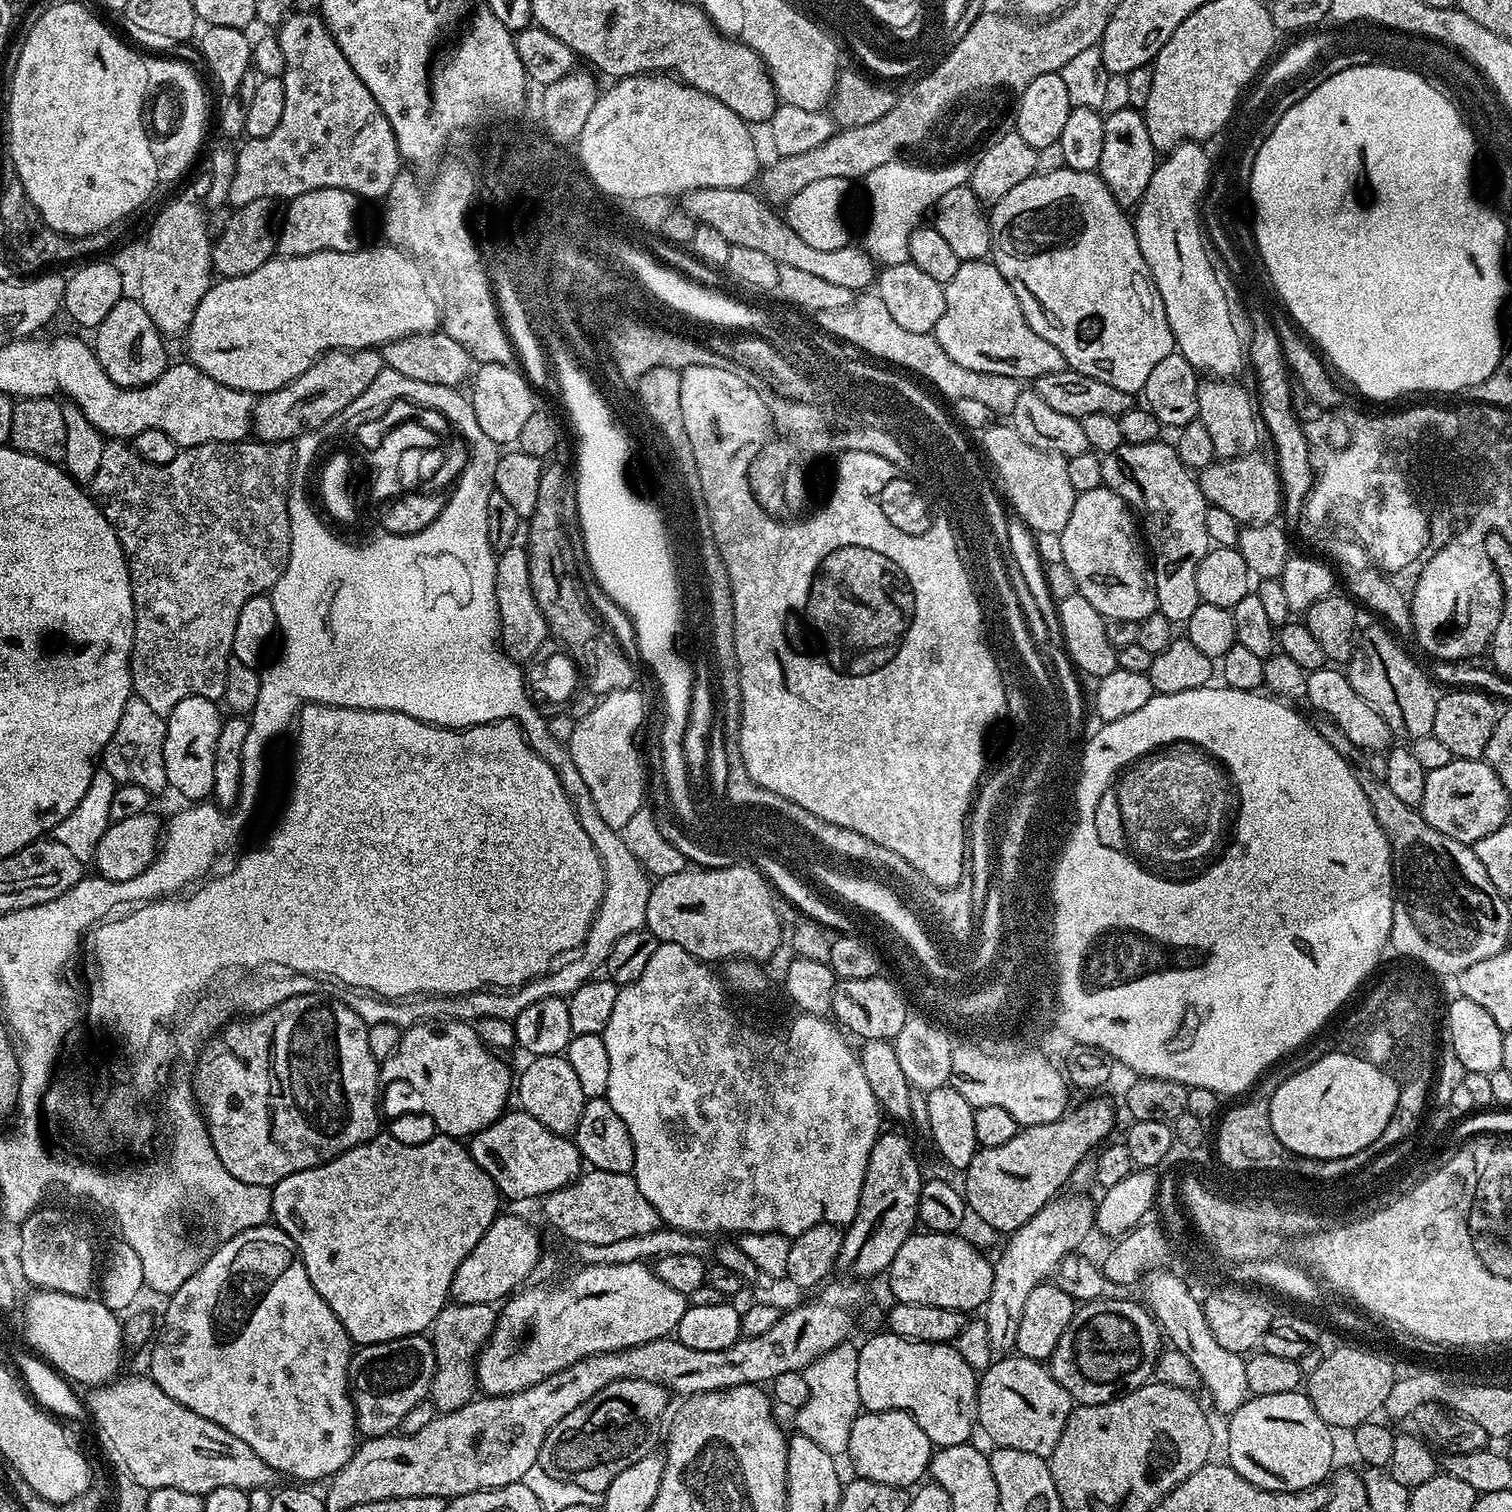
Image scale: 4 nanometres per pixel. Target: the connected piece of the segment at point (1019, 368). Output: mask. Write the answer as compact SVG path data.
M991 259L961 260L958 266L958 274L950 278L950 282L944 285L946 294L946 310L942 310L942 318L938 318L938 326L934 333L938 346L958 362L958 366L966 366L966 370L982 370L990 374L1006 374L1010 378L1021 382L1034 382L1042 374L1054 374L1065 371L1066 365L1062 354L1046 342L1026 322L1022 314L1022 306L1010 290L1010 282L1002 278Z

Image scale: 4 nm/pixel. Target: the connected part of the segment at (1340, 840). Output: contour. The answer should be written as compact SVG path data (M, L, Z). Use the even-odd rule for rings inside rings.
M1205 686L1205 687L1202 687L1202 688L1199 688L1199 689L1198 689L1198 690L1182 690L1182 694L1153 694L1153 696L1152 696L1152 697L1151 697L1151 698L1150 698L1150 702L1146 702L1146 706L1142 706L1142 710L1134 710L1134 714L1126 714L1126 718L1118 718L1118 719L1117 719L1117 720L1115 720L1115 721L1114 721L1114 722L1110 722L1110 723L1109 723L1109 724L1104 724L1104 725L1103 725L1103 728L1102 728L1102 730L1100 730L1100 731L1097 731L1097 732L1096 732L1096 734L1097 734L1097 736L1098 736L1098 742L1094 742L1094 744L1093 744L1093 746L1092 746L1092 748L1091 748L1091 749L1090 749L1090 759L1088 759L1088 760L1086 760L1086 761L1085 761L1085 762L1084 762L1084 775L1085 775L1085 778L1084 778L1084 785L1082 785L1082 808L1081 808L1081 812L1080 812L1080 816L1079 816L1079 819L1078 819L1078 826L1076 826L1076 836L1075 836L1075 838L1074 838L1074 839L1073 839L1073 840L1072 840L1072 844L1071 844L1071 845L1070 845L1070 846L1069 846L1069 847L1067 847L1067 853L1066 853L1066 862L1065 862L1065 863L1063 863L1063 864L1062 864L1062 865L1061 865L1061 867L1062 867L1062 870L1060 870L1060 871L1059 871L1059 873L1057 873L1057 880L1056 880L1056 885L1055 885L1055 889L1056 889L1056 896L1057 896L1057 903L1058 903L1058 925L1057 925L1057 928L1056 928L1056 930L1055 930L1055 939L1056 939L1056 945L1054 945L1054 954L1055 954L1055 955L1056 955L1056 964L1057 964L1057 965L1058 965L1058 967L1059 967L1059 968L1060 968L1060 982L1061 982L1061 983L1060 983L1060 997L1061 997L1061 998L1062 998L1062 1003L1061 1003L1061 1004L1060 1004L1060 1009L1062 1009L1062 1022L1063 1022L1063 1024L1065 1024L1065 1026L1066 1026L1066 1027L1068 1027L1068 1029L1069 1029L1069 1030L1070 1030L1070 1031L1071 1031L1071 1033L1072 1033L1072 1034L1073 1034L1073 1042L1074 1042L1074 1044L1075 1044L1075 1045L1077 1045L1077 1044L1085 1044L1085 1045L1086 1045L1086 1046L1094 1046L1094 1047L1095 1047L1095 1048L1101 1048L1101 1049L1102 1049L1102 1050L1104 1050L1104 1051L1106 1051L1106 1052L1109 1052L1109 1054L1110 1054L1110 1055L1112 1055L1112 1056L1113 1056L1113 1057L1114 1057L1114 1059L1115 1059L1115 1060L1116 1060L1116 1063L1117 1063L1117 1065L1120 1065L1120 1066L1123 1066L1123 1067L1124 1067L1124 1064L1125 1064L1125 1066L1126 1066L1126 1067L1128 1067L1128 1068L1129 1068L1129 1070L1130 1070L1130 1071L1132 1071L1132 1072L1136 1072L1136 1073L1132 1073L1132 1074L1135 1074L1135 1075L1136 1075L1136 1076L1137 1076L1137 1077L1141 1077L1141 1076L1153 1076L1153 1077L1154 1077L1154 1078L1170 1078L1170 1079L1171 1079L1171 1080L1173 1080L1173 1081L1174 1081L1174 1082L1178 1082L1178 1083L1179 1083L1179 1084L1185 1084L1185 1085L1186 1085L1186 1087L1187 1087L1187 1088L1205 1088L1205 1089L1206 1089L1206 1090L1214 1090L1214 1091L1215 1091L1215 1092L1219 1092L1219 1093L1220 1093L1220 1095L1221 1095L1221 1097L1224 1097L1224 1098L1228 1098L1228 1096L1236 1096L1236 1095L1238 1095L1238 1094L1239 1094L1239 1092L1244 1092L1244 1091L1246 1091L1246 1090L1247 1090L1247 1088L1248 1088L1248 1087L1250 1087L1250 1089L1251 1089L1251 1088L1252 1088L1252 1087L1253 1087L1253 1085L1255 1085L1255 1084L1256 1084L1256 1083L1257 1083L1257 1081L1259 1081L1259 1080L1260 1080L1260 1079L1261 1079L1261 1077L1263 1077L1263 1076L1264 1076L1264 1075L1265 1075L1265 1073L1267 1073L1267 1072L1268 1072L1268 1071L1269 1071L1269 1069L1271 1069L1271 1068L1272 1068L1272 1067L1273 1067L1273 1066L1276 1066L1276 1065L1279 1065L1279 1064L1280 1064L1280 1063L1281 1063L1281 1061L1283 1061L1283 1060L1284 1060L1284 1059L1285 1059L1285 1057L1287 1057L1287 1056L1288 1056L1288 1055L1286 1055L1286 1054L1287 1054L1287 1052L1290 1052L1290 1053L1289 1053L1289 1054L1292 1054L1292 1053L1295 1053L1295 1052L1296 1052L1296 1051L1297 1051L1297 1049L1296 1049L1296 1050L1295 1050L1295 1048L1296 1048L1296 1047L1298 1047L1298 1046L1299 1046L1299 1044L1300 1044L1300 1043L1302 1043L1302 1044L1301 1044L1301 1045L1303 1045L1303 1044L1304 1044L1304 1043L1305 1043L1305 1042L1308 1042L1308 1041L1311 1041L1311 1040L1312 1040L1312 1039L1313 1039L1313 1037L1315 1037L1315 1036L1316 1036L1316 1035L1317 1035L1317 1033L1316 1033L1316 1034L1315 1034L1315 1032L1316 1032L1316 1031L1318 1031L1318 1030L1319 1030L1319 1028L1320 1028L1320 1027L1322 1027L1322 1026L1323 1026L1323 1024L1324 1024L1324 1023L1326 1023L1326 1022L1327 1022L1327 1020L1328 1020L1328 1019L1330 1019L1330 1018L1331 1018L1331 1016L1332 1016L1332 1015L1334 1015L1334 1014L1335 1014L1335 1012L1336 1012L1336 1011L1338 1011L1338 1010L1339 1010L1339 1008L1340 1008L1340 1007L1342 1007L1342 1006L1343 1006L1343 1004L1344 1004L1344 1003L1346 1003L1346 1002L1347 1002L1347 1000L1348 1000L1348 999L1350 999L1350 998L1351 998L1351 996L1352 996L1352 995L1354 995L1354 994L1355 994L1355 992L1356 992L1356 991L1358 991L1358 990L1359 990L1359 988L1360 988L1360 983L1362 983L1362 982L1363 982L1363 980L1364 980L1364 979L1366 979L1366 978L1367 978L1367 976L1368 976L1368 975L1370 975L1370 974L1371 974L1371 972L1372 972L1372 971L1374 971L1374 970L1375 970L1375 968L1376 968L1376 963L1378 963L1378 962L1379 962L1379 960L1380 960L1380 955L1382 955L1382 954L1383 954L1383 952L1384 952L1384 948L1385 948L1385 952L1386 952L1386 949L1387 949L1387 948L1388 948L1388 947L1389 947L1389 944L1390 944L1390 930L1391 930L1391 929L1392 929L1392 915L1393 915L1393 914L1394 914L1394 898L1395 898L1395 897L1396 897L1396 893L1395 893L1395 891L1394 891L1394 889L1393 889L1393 887L1392 887L1392 851L1391 851L1391 850L1390 850L1390 842L1389 842L1389 841L1388 841L1388 839L1387 839L1387 838L1386 838L1386 834L1385 834L1385 833L1384 833L1384 831L1383 831L1383 830L1382 830L1382 826L1378 826L1378 818L1374 818L1374 810L1370 810L1370 802L1366 802L1366 794L1362 794L1362 786L1358 786L1358 778L1357 778L1357 777L1356 777L1356 774L1355 774L1355 771L1354 771L1354 768L1353 768L1353 765L1352 765L1352 764L1351 764L1351 763L1350 763L1350 764L1349 764L1349 765L1348 765L1348 764L1347 764L1347 762L1346 762L1346 761L1344 761L1344 756L1343 756L1343 754L1342 754L1342 753L1340 753L1340 752L1336 752L1336 748L1335 748L1335 746L1334 746L1334 745L1332 745L1332 744L1331 744L1331 742L1330 742L1330 741L1328 741L1328 740L1331 740L1331 739L1329 739L1329 737L1328 737L1328 736L1327 736L1327 735L1325 735L1325 733L1322 733L1322 732L1320 732L1320 731L1319 731L1319 729L1318 729L1318 728L1317 728L1317 725L1316 725L1316 724L1315 724L1315 723L1312 723L1312 722L1311 722L1311 724L1307 724L1307 722L1306 722L1306 721L1304 721L1304 720L1303 720L1303 718L1302 718L1302 717L1300 717L1300 716L1299 716L1299 714L1298 714L1298 713L1296 713L1296 712L1295 712L1295 710L1294 710L1294 709L1292 709L1292 708L1295 708L1295 707L1292 707L1292 706L1289 706L1289 705L1288 705L1288 704L1287 704L1287 703L1284 703L1284 702L1281 702L1281 701L1280 701L1280 700L1279 700L1279 699L1276 699L1276 698L1273 698L1273 697L1272 697L1272 696L1271 696L1271 695L1268 695L1268 694L1261 694L1261 693L1260 693L1260 692L1259 692L1259 691L1254 691L1254 692L1243 692L1243 691L1242 691L1242 690L1234 690L1234 689L1233 689L1233 688L1229 688L1229 687L1227 687L1227 686L1219 686L1219 687L1220 687L1220 688L1212 688L1212 687L1213 687L1213 686ZM1144 864L1172 864L1172 872L1173 872L1173 874L1174 874L1174 875L1176 875L1176 876L1196 876L1196 877L1194 877L1194 878L1193 878L1193 880L1163 880L1163 878L1162 878L1162 877L1160 877L1160 876L1155 876L1155 874L1154 874L1154 873L1152 873L1152 872L1147 872L1147 870L1146 870L1146 869L1144 869Z

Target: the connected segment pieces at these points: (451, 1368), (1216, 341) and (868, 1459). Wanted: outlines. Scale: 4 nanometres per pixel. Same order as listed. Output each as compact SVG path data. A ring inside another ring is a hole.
M449 1302L432 1323L430 1339L436 1369L430 1399L437 1413L453 1412L466 1406L477 1395L476 1358L496 1325L498 1312L491 1304L458 1304Z
M1191 142L1179 144L1157 163L1150 178L1150 186L1146 186L1146 194L1134 209L1138 250L1142 250L1142 258L1146 258L1146 266L1154 278L1162 306L1166 310L1166 322L1170 322L1176 348L1184 355L1186 362L1190 362L1197 373L1207 374L1212 378L1236 378L1239 377L1236 375L1239 374L1240 367L1245 367L1246 357L1240 353L1240 348L1236 348L1236 332L1232 332L1232 324L1228 324L1224 292L1220 292L1216 280L1212 280L1208 260L1204 260L1204 248L1200 248L1200 236L1196 236L1199 224L1196 223L1194 212L1190 211L1190 201L1196 200L1196 182L1202 179L1204 171L1206 166L1202 154Z
M890 1410L889 1412L861 1411L850 1430L850 1442L846 1456L847 1459L852 1459L852 1464L856 1467L855 1475L859 1479L886 1482L895 1488L908 1490L919 1485L925 1479L932 1463L933 1451L934 1445L930 1442L930 1438L926 1438L926 1430L922 1430L922 1426L918 1426L918 1422L914 1422L914 1418L910 1414L898 1410Z

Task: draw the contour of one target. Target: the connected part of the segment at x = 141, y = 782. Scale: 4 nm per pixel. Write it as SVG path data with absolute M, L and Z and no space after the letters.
M138 698L128 700L126 710L122 712L122 718L118 722L118 730L114 732L110 742L104 747L103 771L114 777L117 785L142 786L142 790L150 794L156 794L163 788L167 789L169 782L166 778L166 762L164 761L167 729L165 717L154 714L154 710L146 706L146 702Z

